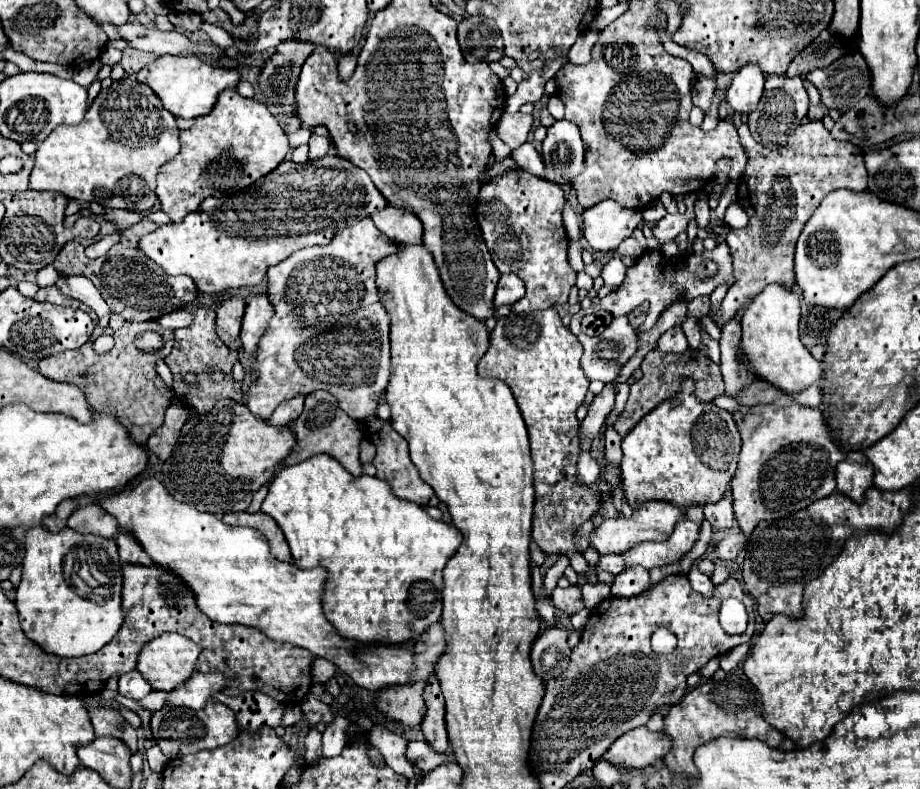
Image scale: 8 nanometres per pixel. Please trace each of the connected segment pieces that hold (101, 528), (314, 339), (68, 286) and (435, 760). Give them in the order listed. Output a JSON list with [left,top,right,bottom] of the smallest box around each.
[[68,503,118,537],[246,217,434,507],[56,277,112,317],[406,741,448,773]]

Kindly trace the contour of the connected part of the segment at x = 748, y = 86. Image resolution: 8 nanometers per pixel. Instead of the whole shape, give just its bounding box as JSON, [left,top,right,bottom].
[726,63,764,113]

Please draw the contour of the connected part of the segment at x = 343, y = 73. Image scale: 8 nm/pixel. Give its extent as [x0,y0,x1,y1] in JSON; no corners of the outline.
[338,53,356,79]

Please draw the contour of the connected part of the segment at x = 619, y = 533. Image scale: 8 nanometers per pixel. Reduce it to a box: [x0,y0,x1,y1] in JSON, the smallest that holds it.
[590,501,684,555]

